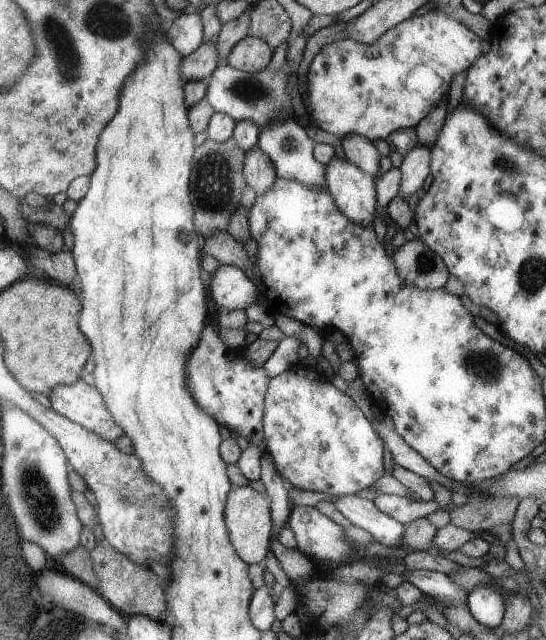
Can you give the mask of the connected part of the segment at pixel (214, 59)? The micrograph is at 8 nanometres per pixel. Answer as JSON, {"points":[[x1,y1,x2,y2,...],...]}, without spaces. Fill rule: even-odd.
{"points":[[207,39,191,55,183,57,183,79,188,81,200,81,211,77,212,73,222,64,216,49,216,39]]}

